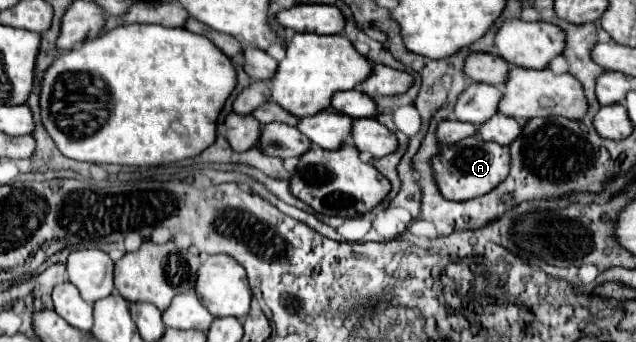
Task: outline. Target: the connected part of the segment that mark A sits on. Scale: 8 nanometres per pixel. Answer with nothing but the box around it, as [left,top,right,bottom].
[432,135,510,201]

